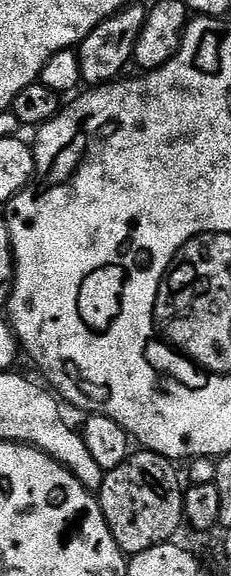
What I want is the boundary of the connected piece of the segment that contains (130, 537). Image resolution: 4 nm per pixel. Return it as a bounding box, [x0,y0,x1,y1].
[99,451,185,555]

